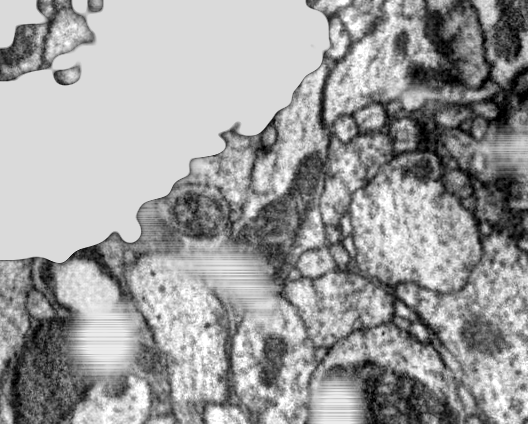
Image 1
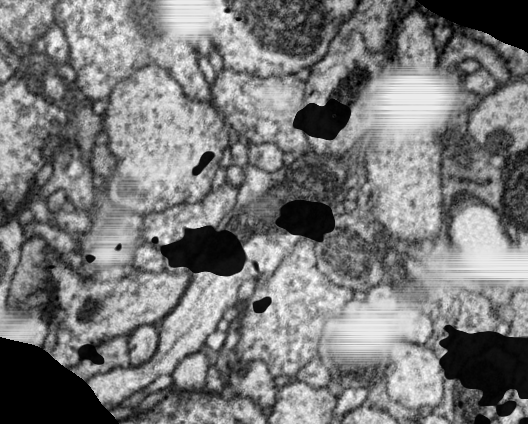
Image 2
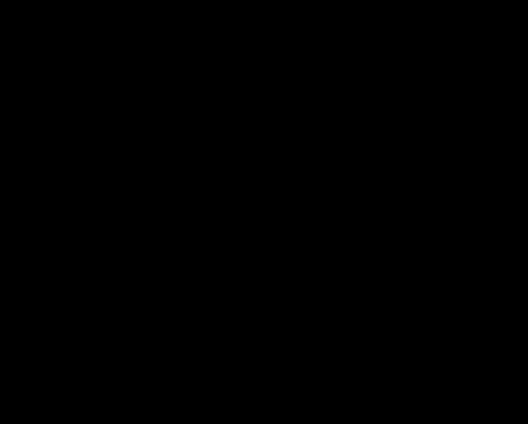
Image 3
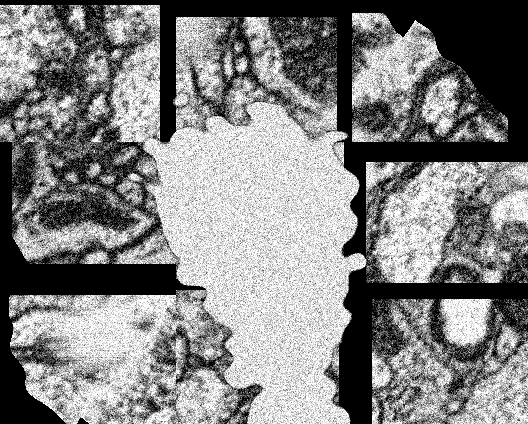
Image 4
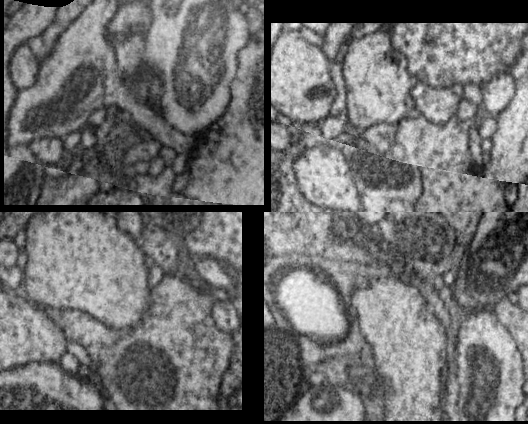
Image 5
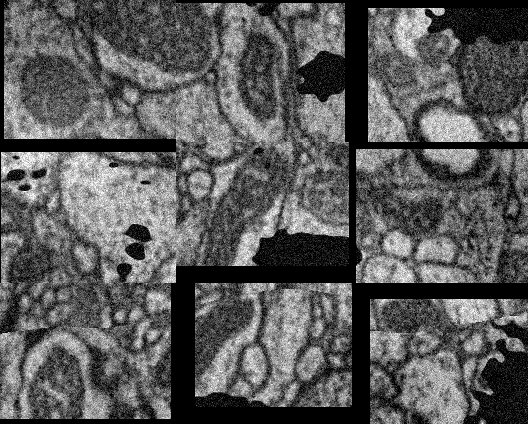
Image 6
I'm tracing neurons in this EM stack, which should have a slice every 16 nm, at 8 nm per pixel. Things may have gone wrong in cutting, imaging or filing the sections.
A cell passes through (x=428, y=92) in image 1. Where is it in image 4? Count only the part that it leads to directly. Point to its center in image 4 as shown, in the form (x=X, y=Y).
(x=93, y=170)

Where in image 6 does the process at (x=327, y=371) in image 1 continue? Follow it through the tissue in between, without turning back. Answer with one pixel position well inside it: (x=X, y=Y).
(x=158, y=40)

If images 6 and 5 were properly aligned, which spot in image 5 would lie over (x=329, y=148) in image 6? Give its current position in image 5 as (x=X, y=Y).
(x=423, y=285)

